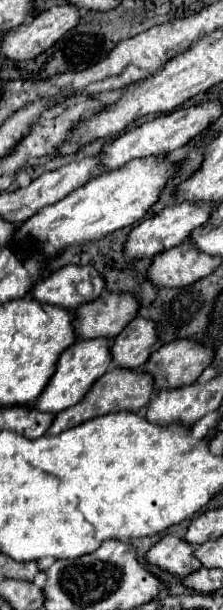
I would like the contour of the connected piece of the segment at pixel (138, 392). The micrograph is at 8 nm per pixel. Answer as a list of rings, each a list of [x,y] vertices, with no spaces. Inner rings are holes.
[[[114,367],[112,371],[104,373],[92,387],[90,391],[84,395],[84,399],[64,411],[60,411],[50,429],[48,429],[48,435],[58,435],[70,427],[76,427],[88,419],[94,419],[94,417],[102,417],[106,413],[120,413],[120,411],[138,411],[140,407],[144,407],[148,403],[148,399],[152,397],[154,393],[154,387],[152,387],[152,377],[144,371],[132,371],[132,369],[120,369],[120,367]]]

